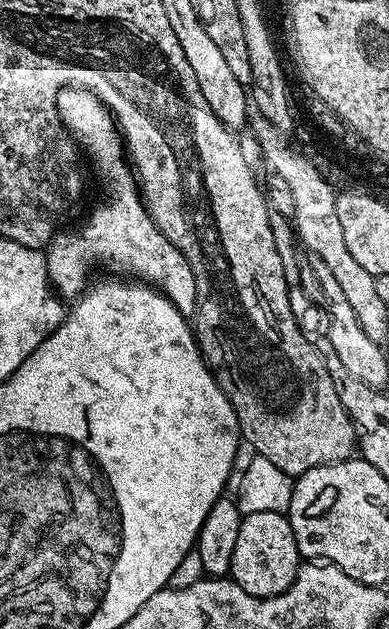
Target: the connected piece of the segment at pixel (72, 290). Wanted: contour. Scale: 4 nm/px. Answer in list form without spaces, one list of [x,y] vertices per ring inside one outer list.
[[[64,88],[58,94],[56,109],[64,127],[78,141],[79,147],[104,171],[108,179],[108,205],[96,208],[88,221],[73,232],[61,230],[46,249],[48,283],[65,301],[84,295],[89,287],[88,275],[95,264],[109,268],[109,273],[135,278],[156,291],[185,316],[196,310],[196,279],[190,261],[174,246],[150,218],[140,197],[136,177],[126,159],[126,149],[115,116],[96,95],[85,88]]]

